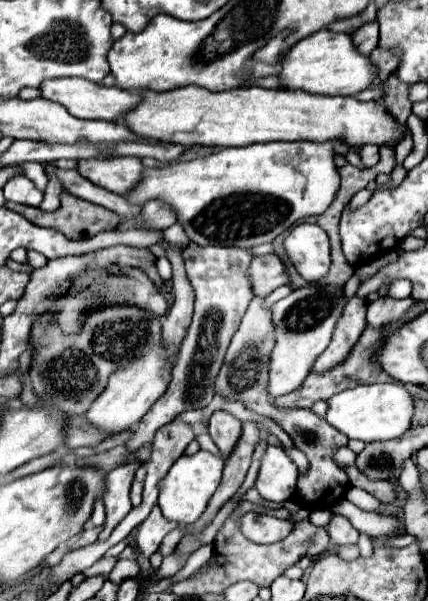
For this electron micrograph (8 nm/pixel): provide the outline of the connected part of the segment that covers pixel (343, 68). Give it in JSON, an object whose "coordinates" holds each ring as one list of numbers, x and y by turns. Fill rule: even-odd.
{"coordinates":[[322,29,298,41,282,59,280,75,286,89,302,89,320,95,356,95,372,87,378,79,378,69,368,55,360,55,352,45,352,37,346,33,334,33]]}

